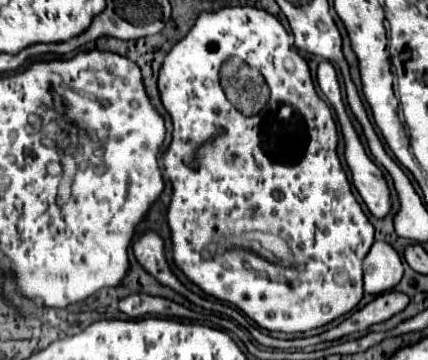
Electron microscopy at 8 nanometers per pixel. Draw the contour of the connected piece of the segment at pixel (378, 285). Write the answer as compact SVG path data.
M373 242L363 260L363 288L367 294L393 290L403 276L399 254L387 242Z

